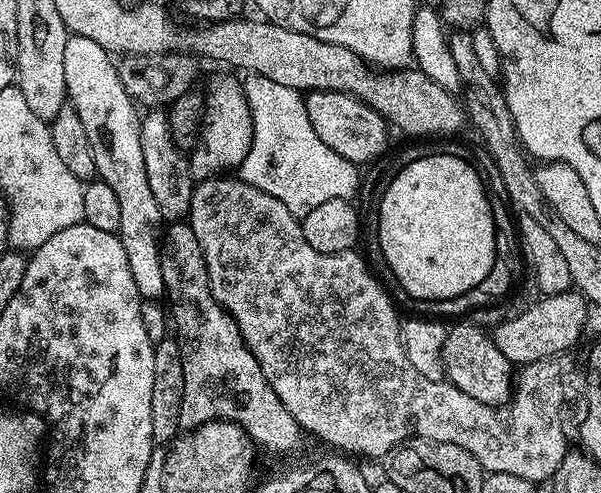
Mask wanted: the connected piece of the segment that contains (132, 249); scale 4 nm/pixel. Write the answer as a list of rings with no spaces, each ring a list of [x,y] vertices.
[[[77,38],[75,44],[77,47],[74,45],[68,51],[68,61],[78,62],[89,70],[66,69],[65,92],[68,101],[79,112],[79,120],[83,120],[83,128],[87,128],[97,178],[107,183],[119,199],[117,234],[123,244],[123,252],[127,252],[127,264],[131,268],[131,276],[135,276],[135,288],[142,299],[157,300],[166,293],[161,267],[163,219],[155,198],[151,196],[143,168],[139,110],[136,110],[134,99],[115,81],[114,67],[113,70],[109,67],[110,51],[86,38]]]

